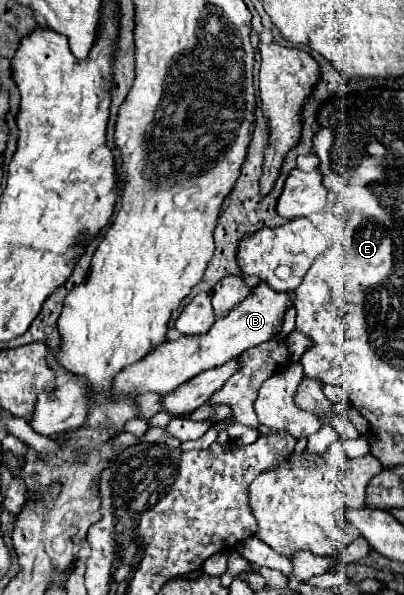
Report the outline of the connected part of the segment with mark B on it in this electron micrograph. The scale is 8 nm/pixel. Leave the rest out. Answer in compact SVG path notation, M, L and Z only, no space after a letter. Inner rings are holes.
M259 282L257 286L253 286L251 296L241 300L237 306L233 306L233 310L229 310L223 318L217 318L207 334L181 336L179 340L165 342L157 350L153 350L147 358L121 370L121 374L117 374L117 378L115 378L113 392L117 392L117 394L155 392L155 394L165 396L165 394L177 390L187 380L191 380L193 376L197 376L209 368L221 366L221 364L237 358L247 348L263 344L269 338L273 338L275 334L279 334L283 318L285 318L285 310L291 306L293 306L291 292L275 292L265 282Z

